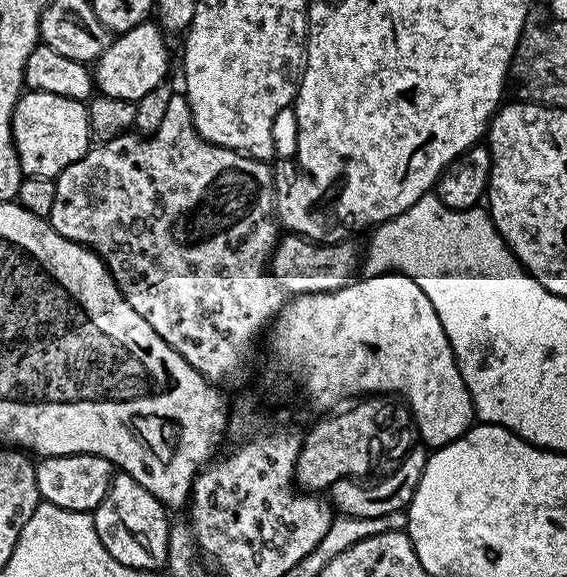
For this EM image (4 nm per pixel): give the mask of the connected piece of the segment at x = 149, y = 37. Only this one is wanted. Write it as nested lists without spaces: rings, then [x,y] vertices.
[[[147,22],[136,26],[132,30],[115,35],[110,43],[106,45],[92,68],[97,91],[104,96],[137,102],[144,98],[150,90],[167,83],[168,76],[166,75],[170,72],[170,48],[166,45],[166,39],[168,39],[167,33],[154,22]]]

